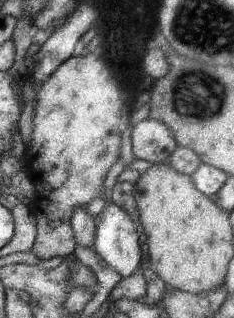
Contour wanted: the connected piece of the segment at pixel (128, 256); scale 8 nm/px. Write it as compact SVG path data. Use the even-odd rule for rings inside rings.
M110 202L106 207L103 207L96 217L91 249L107 266L114 269L120 277L130 277L134 272L139 271L138 265L141 259L139 244L142 241L142 237L140 223L132 221L125 211Z

